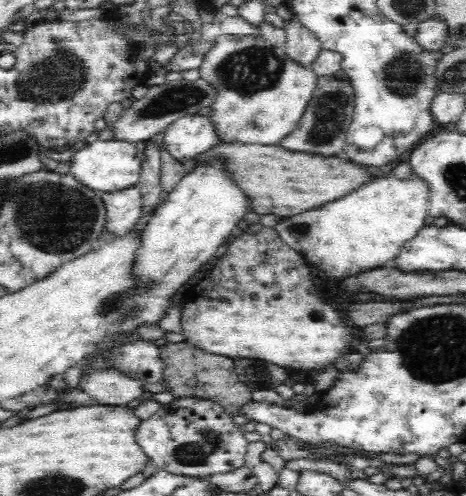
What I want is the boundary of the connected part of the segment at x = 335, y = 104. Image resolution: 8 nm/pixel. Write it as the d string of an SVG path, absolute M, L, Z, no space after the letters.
M318 76L320 86L312 94L298 126L281 140L280 145L292 152L314 156L336 156L343 150L353 110L353 90L347 82L334 76Z

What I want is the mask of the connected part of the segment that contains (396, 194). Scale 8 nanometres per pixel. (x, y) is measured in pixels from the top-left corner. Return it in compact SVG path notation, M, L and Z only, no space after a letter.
M394 173L373 177L339 200L328 202L318 209L301 214L284 217L273 230L278 237L303 256L305 262L312 264L330 278L346 278L364 270L364 268L382 268L388 260L392 260L405 243L418 235L429 217L429 203L432 197L430 182L413 173L408 178L396 178Z

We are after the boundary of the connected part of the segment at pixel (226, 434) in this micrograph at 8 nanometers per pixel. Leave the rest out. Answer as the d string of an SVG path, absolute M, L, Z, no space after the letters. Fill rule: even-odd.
M198 397L175 398L170 403L161 405L150 418L140 424L140 428L136 432L136 441L140 443L140 447L144 449L146 455L158 469L203 478L212 476L212 474L226 474L226 472L232 472L236 468L245 466L248 448L248 441L224 407L216 401Z

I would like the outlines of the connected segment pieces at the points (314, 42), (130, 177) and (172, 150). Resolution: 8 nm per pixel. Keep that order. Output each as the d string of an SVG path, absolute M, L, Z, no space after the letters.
M295 18L285 21L283 29L286 35L284 47L288 56L294 61L310 67L323 49L316 35Z
M120 139L96 140L77 146L71 158L69 172L84 186L97 192L114 192L136 185L142 170L144 152L135 143Z
M186 115L166 127L165 149L178 162L190 162L197 154L220 144L220 133L210 115Z

